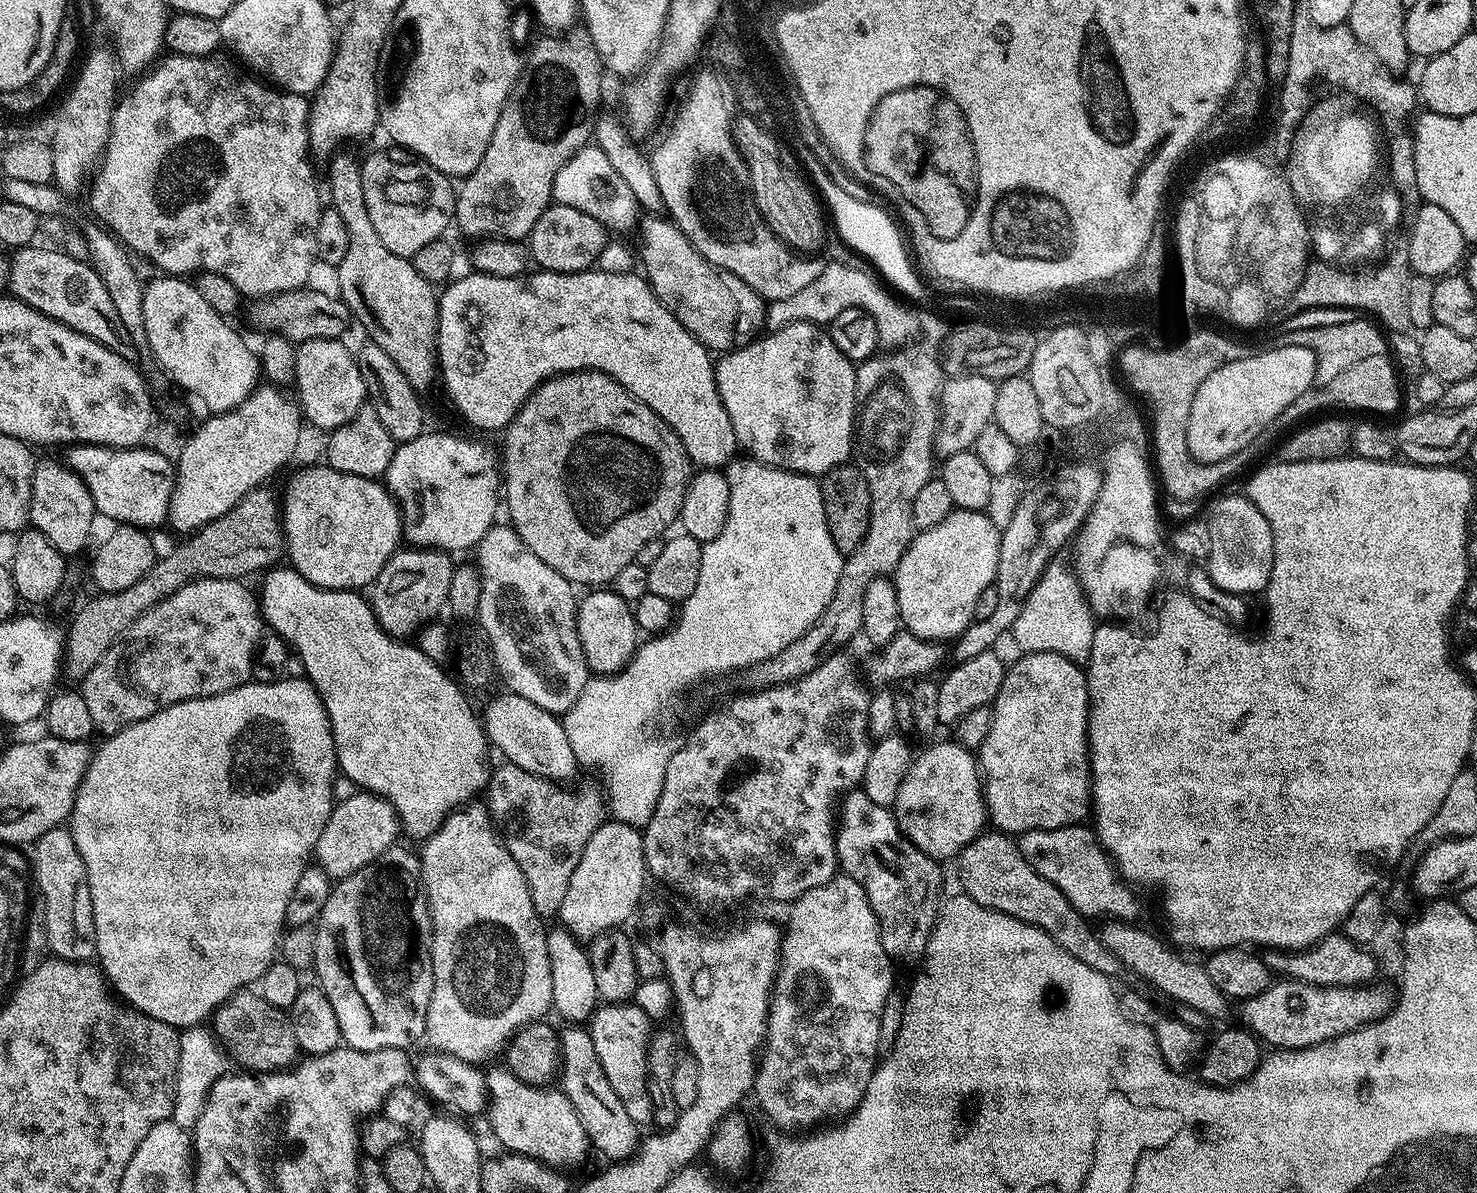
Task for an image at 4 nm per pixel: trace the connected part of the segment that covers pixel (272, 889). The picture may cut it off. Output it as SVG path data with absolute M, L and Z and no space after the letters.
M281 678L275 680L273 684L249 682L226 694L214 694L206 698L194 698L186 702L171 704L150 714L150 718L142 718L142 722L134 722L129 728L115 732L103 742L105 744L97 752L95 749L91 753L88 768L84 771L84 777L76 791L76 801L70 817L70 831L74 838L74 846L78 846L78 854L82 854L82 862L86 862L86 878L90 882L90 902L94 906L94 934L96 935L95 959L98 961L100 971L104 973L104 979L108 981L113 993L119 999L131 1004L142 1014L146 1014L158 1022L166 1022L178 1030L195 1028L203 1025L216 1009L225 1004L235 992L247 989L259 982L262 974L266 974L266 970L277 959L280 937L286 928L284 922L286 905L290 903L290 897L294 895L294 885L298 883L298 878L302 878L302 870L306 870L310 866L310 857L315 853L318 838L322 838L322 826L326 826L334 807L332 784L338 775L338 765L336 763L336 747L332 737L332 723L326 714L318 690L307 678Z

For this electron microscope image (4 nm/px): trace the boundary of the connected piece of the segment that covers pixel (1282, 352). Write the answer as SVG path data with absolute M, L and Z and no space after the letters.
M1281 343L1280 348L1268 348L1265 352L1256 352L1253 356L1244 356L1241 358L1234 358L1228 364L1224 364L1218 370L1214 370L1210 373L1205 380L1200 381L1198 386L1198 394L1194 394L1194 402L1190 402L1190 418L1188 419L1188 425L1186 426L1186 442L1188 443L1188 449L1192 458L1199 462L1199 464L1213 464L1214 462L1222 462L1226 458L1230 458L1234 454L1251 449L1252 443L1295 402L1296 399L1303 397L1307 393L1308 389L1312 387L1314 382L1314 370L1315 370L1315 356L1311 350L1306 346L1294 346L1293 344Z

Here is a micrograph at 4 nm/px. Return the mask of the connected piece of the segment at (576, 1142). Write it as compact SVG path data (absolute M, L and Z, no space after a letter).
M504 1066L489 1071L487 1078L490 1109L486 1117L492 1123L492 1132L500 1139L502 1149L539 1160L553 1170L576 1168L587 1162L588 1135L563 1090L551 1092L551 1087L522 1082Z

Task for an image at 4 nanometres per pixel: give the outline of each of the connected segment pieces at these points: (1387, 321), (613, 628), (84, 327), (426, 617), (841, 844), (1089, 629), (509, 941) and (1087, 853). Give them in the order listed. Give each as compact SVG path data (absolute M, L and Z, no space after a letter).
M1394 238L1388 248L1392 253L1392 256L1388 256L1388 264L1384 264L1376 276L1364 276L1364 280L1356 280L1356 276L1344 276L1344 272L1332 272L1332 268L1327 268L1324 273L1310 270L1306 282L1288 304L1288 318L1314 308L1357 308L1360 311L1357 313L1375 318L1389 333L1408 332L1412 328L1410 314L1406 310L1406 282L1410 275L1408 241Z
M588 590L585 596L579 597L576 605L576 625L578 626L578 638L582 642L582 654L588 663L589 669L596 674L613 674L621 672L632 657L636 655L638 647L638 629L636 627L636 613L629 601L620 597L615 590Z
M36 247L17 248L11 253L7 291L34 310L70 326L70 330L86 334L94 342L127 357L132 347L131 340L109 291L91 263L70 258L63 250L56 249L55 252L52 248Z
M417 548L399 549L387 560L370 588L372 612L385 633L404 640L413 637L437 617L440 608L442 610L448 602L454 567L452 560L447 552Z
M849 791L843 799L844 805L841 808L839 805L838 823L834 828L839 871L864 885L889 960L897 965L915 965L924 958L928 939L940 914L940 891L944 888L941 865L910 843L896 825L895 815L878 806L878 802L870 802L864 791Z
M1049 563L1034 590L1030 590L1030 598L1026 598L1022 614L1018 614L1012 631L1023 653L1053 652L1084 666L1094 646L1094 630L1098 620L1084 597L1084 591L1080 589L1079 580L1069 569L1067 572L1056 563Z
M469 802L456 809L442 822L442 826L433 836L423 841L419 849L420 869L424 893L428 895L428 909L432 911L432 969L434 970L434 990L430 998L430 1006L426 1014L426 1040L436 1052L445 1052L454 1058L460 1058L468 1064L483 1065L483 1060L505 1051L509 1040L526 1024L537 1023L552 1008L552 991L550 990L550 954L546 950L548 932L545 921L534 910L534 902L530 902L530 890L526 886L526 878L522 870L518 870L518 862L510 858L506 846L502 843L483 803Z
M1078 823L1054 830L1035 828L1019 833L1022 858L1026 858L1026 862L1034 866L1034 870L1038 870L1038 874L1042 874L1046 882L1054 882L1054 886L1058 886L1058 890L1066 894L1070 906L1074 906L1074 910L1084 916L1135 921L1136 900L1132 897L1133 889L1116 871L1104 847L1096 839L1095 831L1091 827L1084 827L1083 823Z

